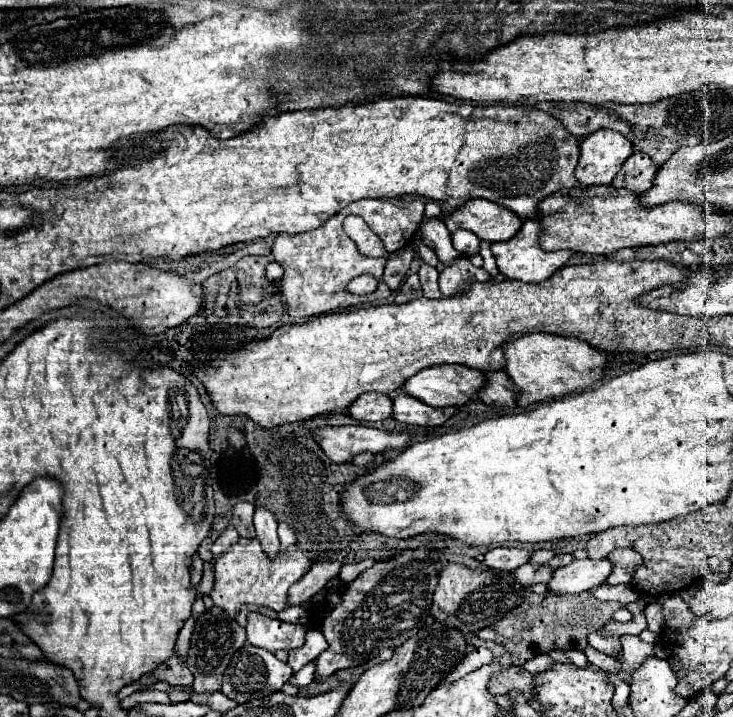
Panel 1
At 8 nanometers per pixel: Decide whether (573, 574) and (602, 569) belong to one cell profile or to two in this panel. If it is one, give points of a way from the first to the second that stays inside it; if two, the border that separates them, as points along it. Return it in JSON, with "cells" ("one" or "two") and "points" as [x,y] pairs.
{"cells":"one","points":[[587,572]]}

